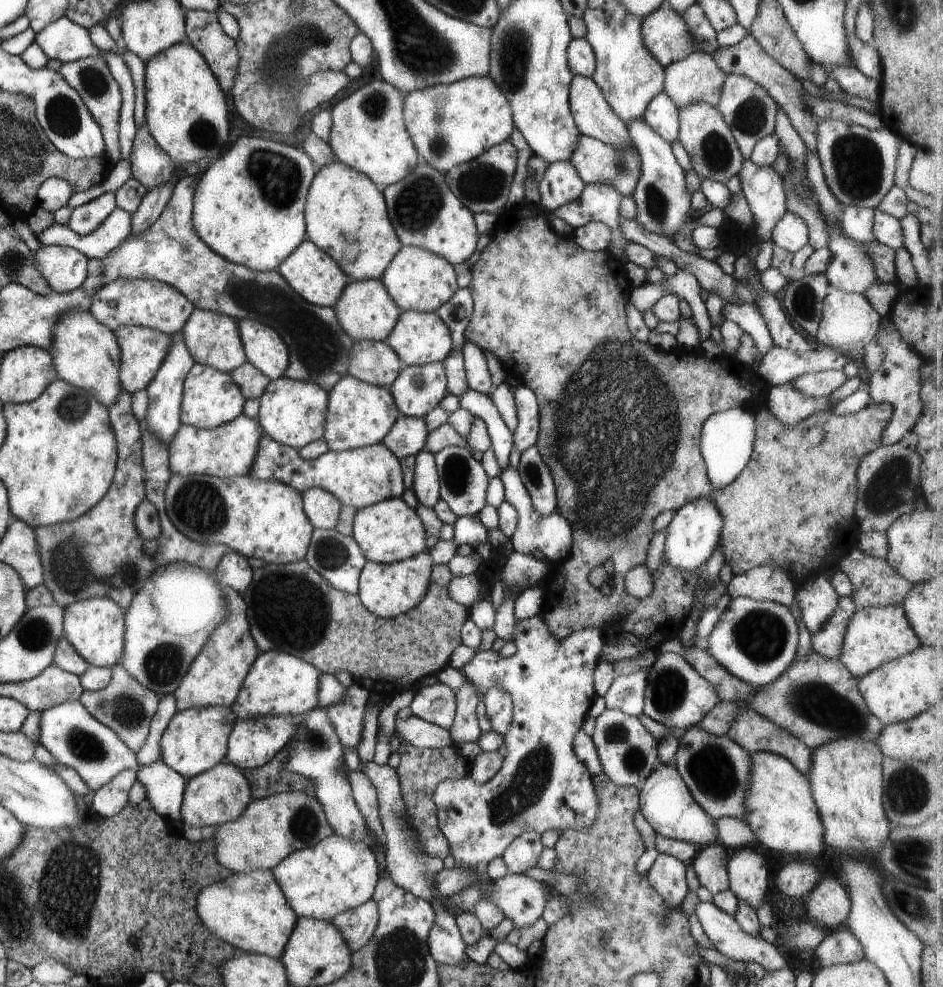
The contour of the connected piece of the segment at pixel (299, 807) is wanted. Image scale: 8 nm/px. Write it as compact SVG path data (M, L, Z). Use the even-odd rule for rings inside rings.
M304 792L276 793L253 799L236 820L221 824L214 836L216 858L231 873L271 870L295 850L316 846L334 834L320 801Z

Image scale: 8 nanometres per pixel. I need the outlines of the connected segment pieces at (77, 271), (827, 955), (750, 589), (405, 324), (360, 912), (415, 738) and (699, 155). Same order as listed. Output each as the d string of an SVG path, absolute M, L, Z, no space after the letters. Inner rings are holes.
M42 246L32 252L32 258L51 290L62 294L82 287L88 276L88 255L72 247Z
M848 929L828 931L826 938L815 948L816 960L823 967L858 962L865 958L864 948L854 933Z
M756 566L732 576L727 585L730 596L750 597L756 601L772 601L792 608L796 594L794 576L784 568L774 566Z
M403 311L385 341L405 365L422 366L431 362L441 362L453 349L450 329L435 312Z
M374 899L367 900L350 910L340 912L330 920L344 936L350 952L360 950L372 938L378 924L380 911Z
M414 714L406 720L397 718L395 726L397 739L404 740L420 749L436 749L457 744L453 736L450 736L449 730L430 724Z
M702 101L692 102L680 108L678 114L680 123L678 140L690 155L694 172L701 179L708 178L724 185L732 176L738 175L744 158L728 123L722 118L722 113L717 106Z

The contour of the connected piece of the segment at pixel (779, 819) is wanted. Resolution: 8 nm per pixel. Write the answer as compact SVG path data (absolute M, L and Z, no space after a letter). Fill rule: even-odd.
M750 753L750 782L744 796L744 822L764 846L786 854L822 854L824 823L812 792L812 781L783 756Z

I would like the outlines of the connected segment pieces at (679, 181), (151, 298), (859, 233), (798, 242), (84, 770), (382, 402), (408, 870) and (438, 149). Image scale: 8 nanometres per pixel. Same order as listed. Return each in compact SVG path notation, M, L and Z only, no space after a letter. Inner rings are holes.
M641 118L632 122L626 122L626 128L631 136L631 141L638 148L642 168L638 184L632 192L632 198L636 202L636 220L644 226L648 232L656 232L658 236L666 237L678 234L686 226L694 226L697 218L692 218L692 194L686 188L686 177L682 166L678 164L678 158L673 152L672 145L656 134L649 124Z
M116 278L93 296L89 311L113 333L120 326L138 325L166 334L182 330L195 306L177 288L162 281L142 278Z
M847 206L844 209L841 226L848 238L859 242L874 242L873 216L876 209Z
M786 211L772 229L770 240L776 246L782 247L794 254L809 243L809 230L806 222L796 214Z
M80 700L60 703L44 710L40 716L38 742L61 765L76 770L92 793L110 782L122 770L134 770L138 773L141 768L136 760L136 752L132 752L116 732L98 722Z
M346 375L329 392L323 439L330 451L354 450L382 443L382 439L401 415L387 387L368 384Z
M373 760L366 763L361 762L360 769L377 788L379 812L384 834L386 834L385 870L390 874L390 880L394 880L396 886L402 886L406 892L412 892L414 896L422 898L426 902L440 900L441 903L444 903L446 900L450 900L447 896L442 896L434 886L434 878L444 868L444 860L439 857L433 858L428 853L422 852L414 842L414 830L410 828L408 818L406 818L408 816L407 808L402 798L397 769L390 768L387 764L376 764Z
M490 73L407 93L403 117L418 154L428 166L443 173L509 140L515 128L510 101L490 78Z

